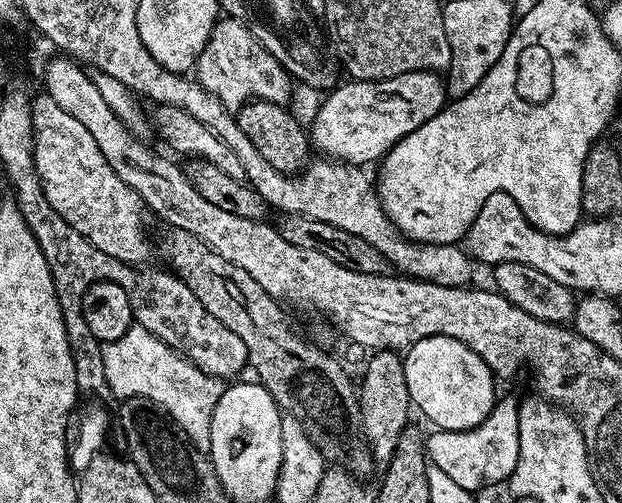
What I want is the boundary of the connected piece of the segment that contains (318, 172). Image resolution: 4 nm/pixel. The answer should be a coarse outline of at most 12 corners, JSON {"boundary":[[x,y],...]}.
{"boundary":[[242,164],[267,207],[338,226],[399,273],[467,287],[455,244],[400,237],[363,167]]}

